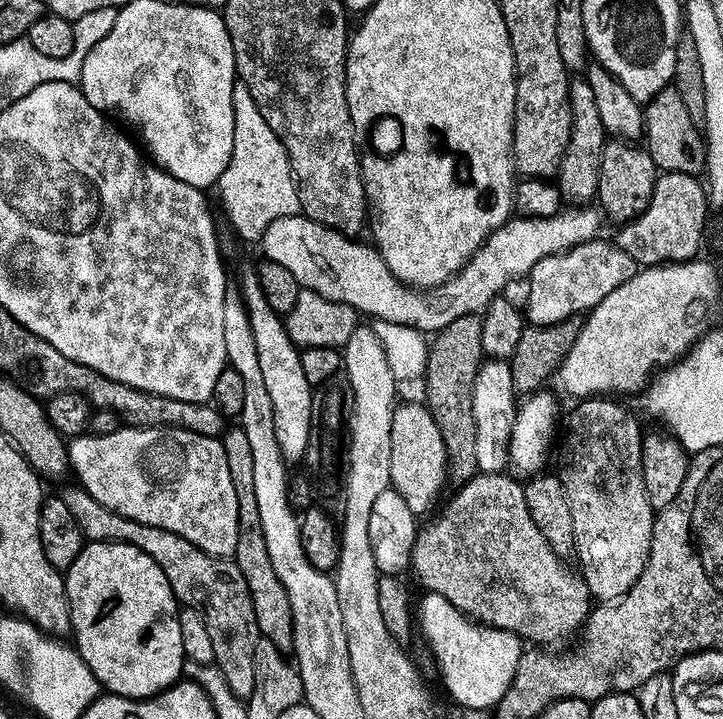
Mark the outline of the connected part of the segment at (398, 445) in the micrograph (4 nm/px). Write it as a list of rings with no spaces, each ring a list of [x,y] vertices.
[[[397,403],[390,426],[390,486],[417,514],[428,512],[448,480],[448,455],[432,413],[423,403]]]

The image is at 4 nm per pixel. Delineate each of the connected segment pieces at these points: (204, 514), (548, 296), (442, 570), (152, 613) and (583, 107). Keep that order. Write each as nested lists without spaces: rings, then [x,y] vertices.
[[[121,426],[116,433],[102,434],[101,436],[91,436],[85,434],[67,441],[68,462],[70,465],[71,475],[77,476],[79,487],[85,488],[93,498],[102,506],[106,506],[111,512],[122,514],[134,522],[142,522],[146,526],[158,526],[162,530],[170,530],[186,542],[198,546],[211,556],[221,558],[232,558],[236,555],[236,543],[238,542],[238,498],[234,498],[234,482],[230,482],[230,469],[226,466],[226,454],[224,445],[217,437],[203,436],[194,434],[185,428],[133,428],[131,426]]]
[[[603,238],[587,240],[578,246],[574,246],[568,252],[559,252],[553,256],[547,256],[532,267],[527,278],[530,282],[530,300],[526,307],[526,320],[529,325],[550,326],[558,324],[563,320],[568,320],[572,316],[580,316],[597,308],[602,300],[614,290],[625,284],[638,271],[638,265],[630,254],[626,254],[622,249],[617,248],[615,243],[608,244]]]
[[[503,471],[480,472],[471,476],[464,484],[459,485],[455,489],[456,493],[453,494],[452,501],[449,502],[444,513],[429,528],[421,527],[417,531],[414,550],[412,551],[410,572],[411,575],[416,575],[416,580],[421,584],[421,589],[424,592],[442,594],[442,598],[446,598],[446,602],[450,602],[457,610],[463,612],[465,616],[479,623],[491,624],[494,628],[514,630],[521,641],[528,642],[528,640],[533,640],[531,643],[536,646],[560,646],[564,644],[562,643],[563,640],[570,639],[572,635],[573,638],[581,631],[584,620],[594,607],[594,597],[588,591],[588,583],[584,580],[583,575],[576,570],[571,572],[564,565],[567,564],[565,557],[556,556],[554,550],[550,550],[550,542],[546,542],[546,538],[542,536],[542,530],[538,530],[538,526],[534,526],[534,518],[530,518],[530,510],[526,506],[526,498],[524,497],[524,484],[515,475],[512,475],[513,477],[508,475]]]
[[[85,543],[64,576],[74,647],[105,693],[146,700],[171,688],[186,665],[180,609],[162,566],[129,544]]]
[[[576,78],[568,85],[568,105],[572,111],[572,137],[560,163],[558,183],[561,197],[573,205],[580,206],[595,197],[600,181],[600,156],[604,152],[606,133],[602,118],[598,115],[598,106],[594,106],[594,93],[587,79]]]

